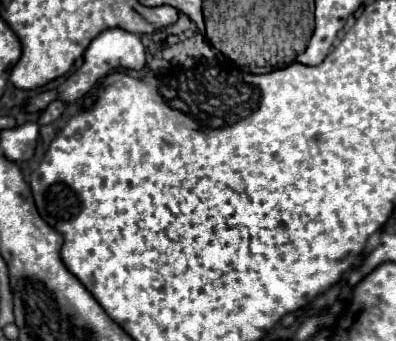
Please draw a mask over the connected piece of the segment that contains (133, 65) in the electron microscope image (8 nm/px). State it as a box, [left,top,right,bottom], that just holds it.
[28,28,146,112]

